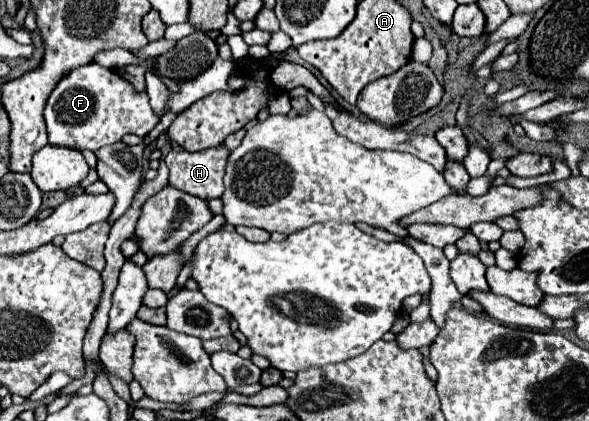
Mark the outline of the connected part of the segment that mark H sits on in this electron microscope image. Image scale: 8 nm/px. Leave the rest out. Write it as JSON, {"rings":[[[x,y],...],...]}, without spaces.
{"rings":[[[225,146],[201,152],[175,152],[165,156],[171,186],[203,200],[221,198],[229,150]]]}

